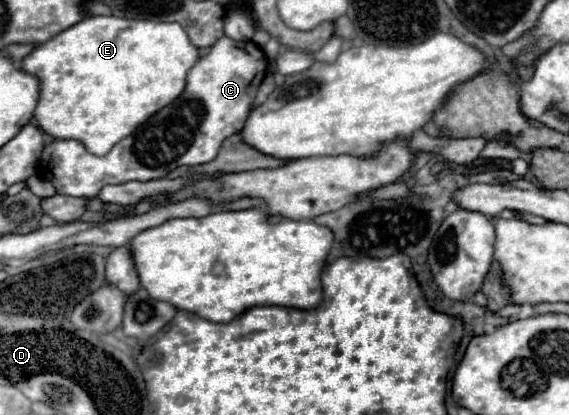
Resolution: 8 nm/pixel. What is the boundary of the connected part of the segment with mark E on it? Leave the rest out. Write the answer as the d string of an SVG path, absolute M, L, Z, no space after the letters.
M85 16L81 22L77 22L75 26L63 30L61 34L53 36L51 40L47 40L45 44L37 46L29 56L25 56L23 60L23 70L37 76L41 82L41 96L39 96L39 104L35 108L35 120L39 122L39 126L53 138L73 138L83 142L83 146L87 146L87 150L95 156L103 156L107 154L119 140L127 138L127 134L131 134L137 126L141 126L143 122L147 122L147 118L151 118L153 114L157 114L163 106L169 106L175 98L179 98L179 94L185 90L185 78L187 72L195 66L195 62L199 60L199 48L191 44L191 40L187 38L187 32L177 24L177 22L159 22L159 20L127 20L127 18L117 18L117 16Z

